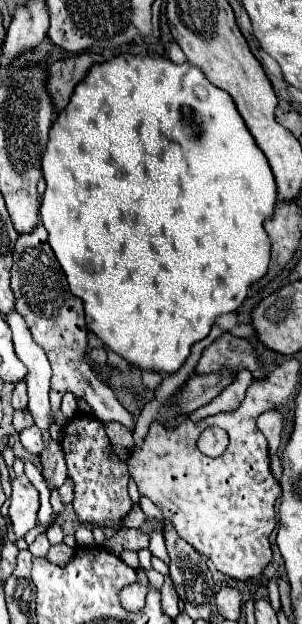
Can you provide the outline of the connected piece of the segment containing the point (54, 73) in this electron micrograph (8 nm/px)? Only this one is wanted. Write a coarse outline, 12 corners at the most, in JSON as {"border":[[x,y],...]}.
{"border":[[75,54],[49,68],[49,94],[63,110],[97,54]]}

